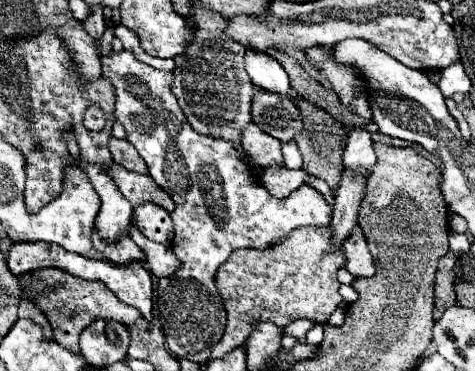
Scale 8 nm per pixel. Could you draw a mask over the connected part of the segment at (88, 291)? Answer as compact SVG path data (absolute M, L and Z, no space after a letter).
M44 268L44 270L24 272L18 276L18 280L20 280L20 288L22 288L24 296L46 314L46 318L54 330L54 340L74 354L80 352L78 350L80 330L84 330L96 318L114 316L116 322L122 322L126 326L132 326L136 320L142 318L140 310L120 302L112 294L112 290L108 290L108 286L104 286L104 282L76 278L74 274L60 270L60 268Z

